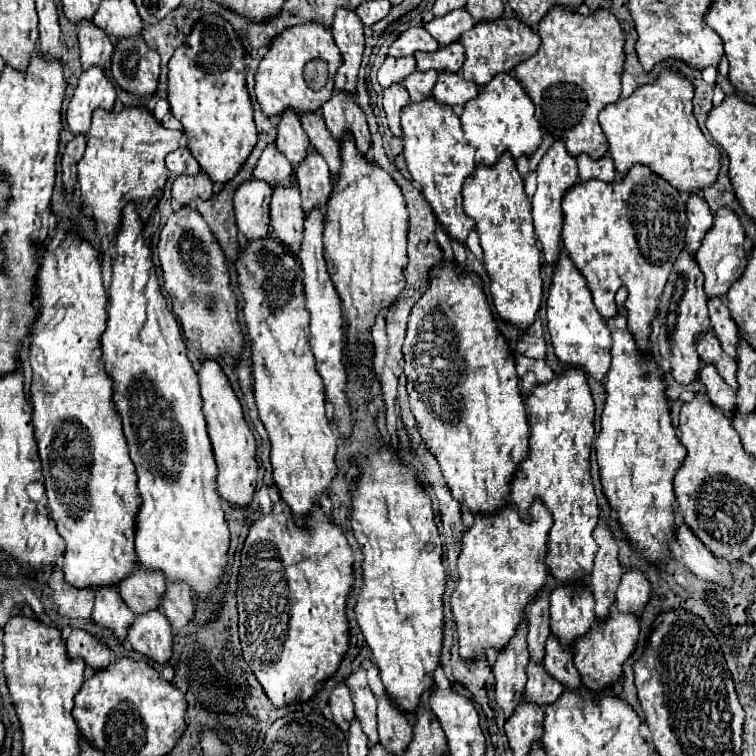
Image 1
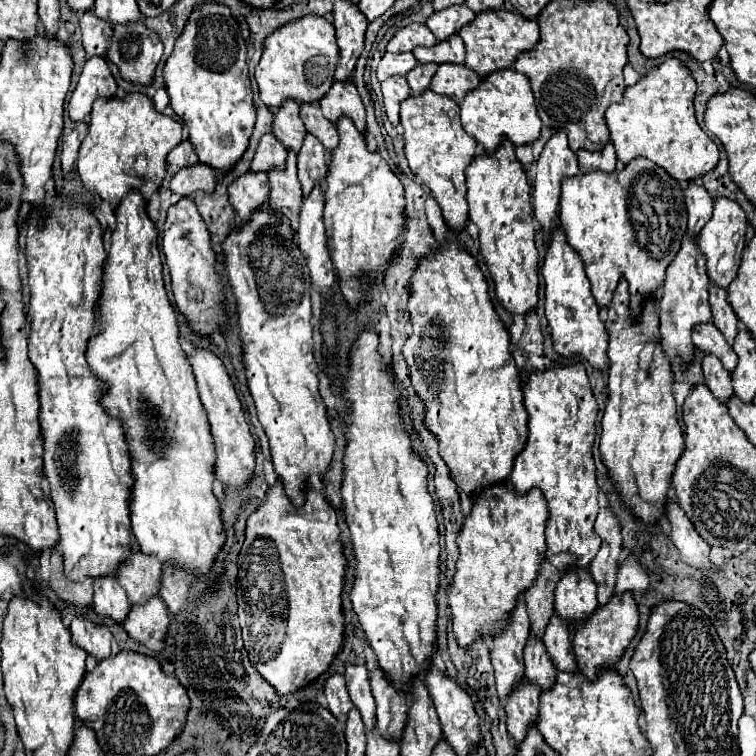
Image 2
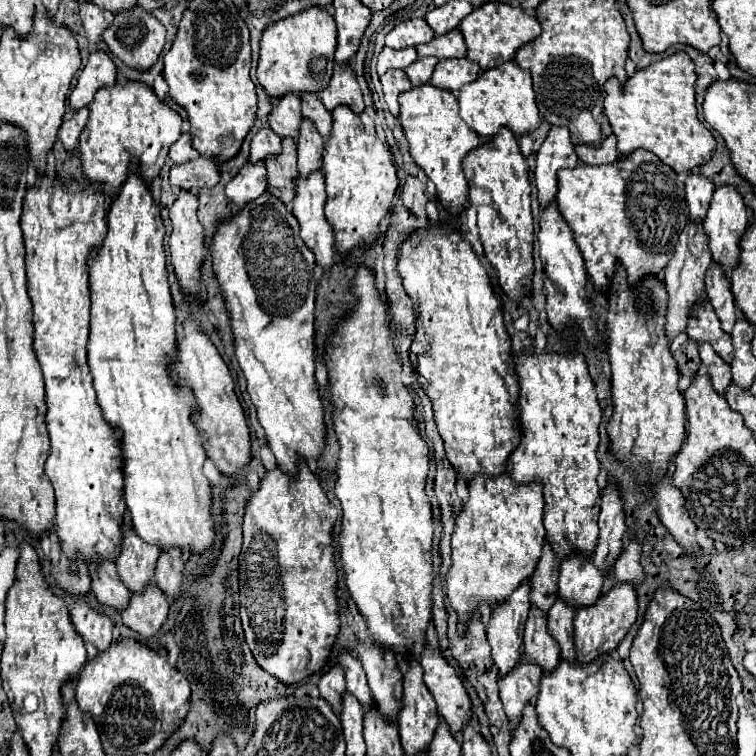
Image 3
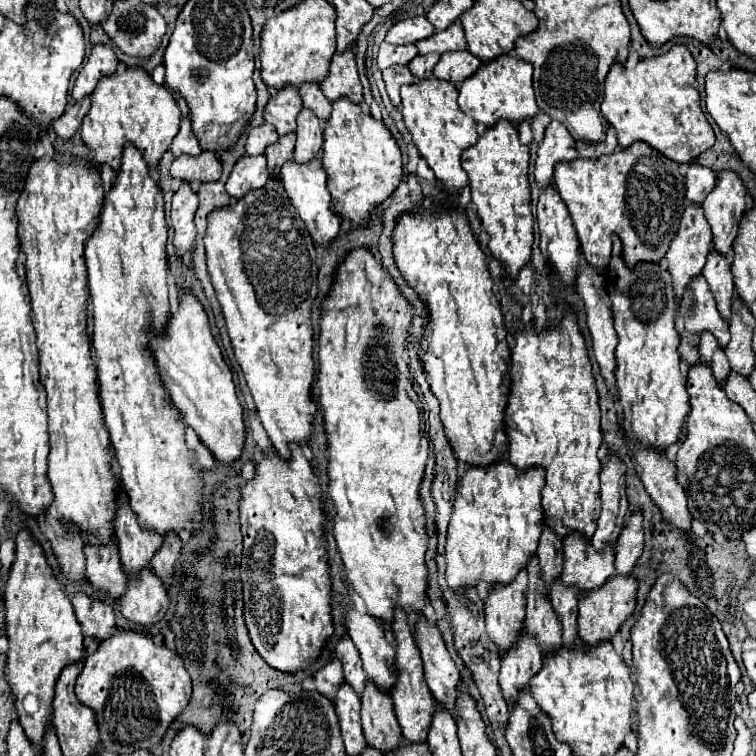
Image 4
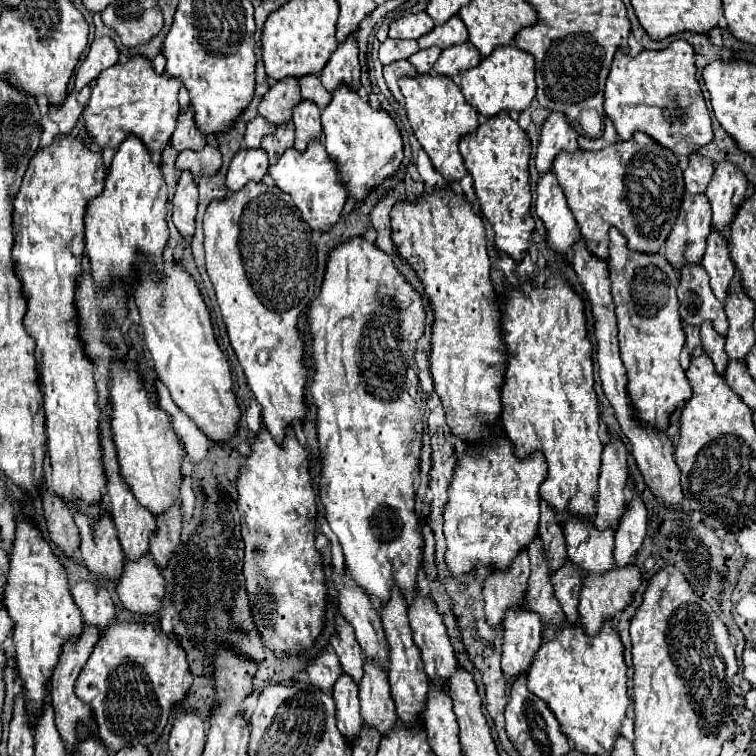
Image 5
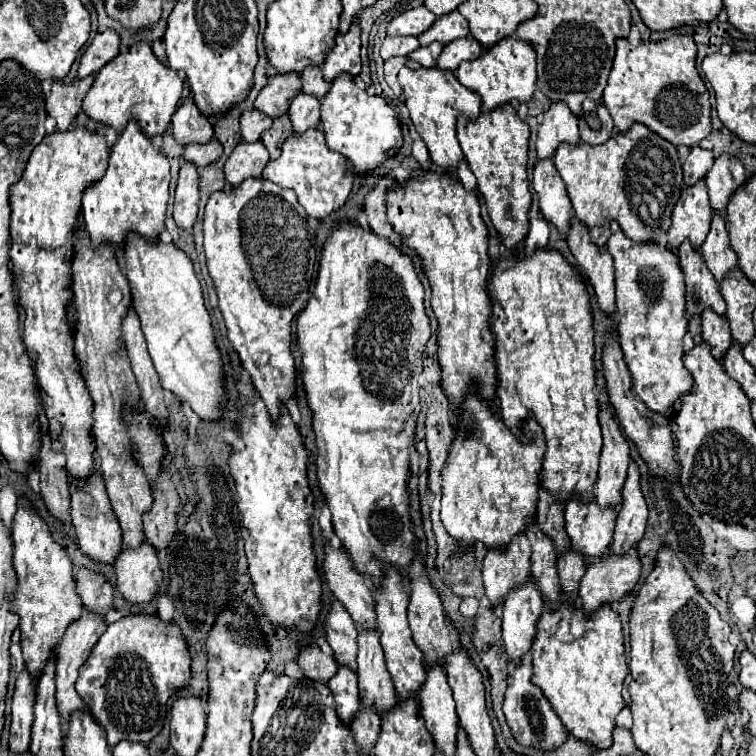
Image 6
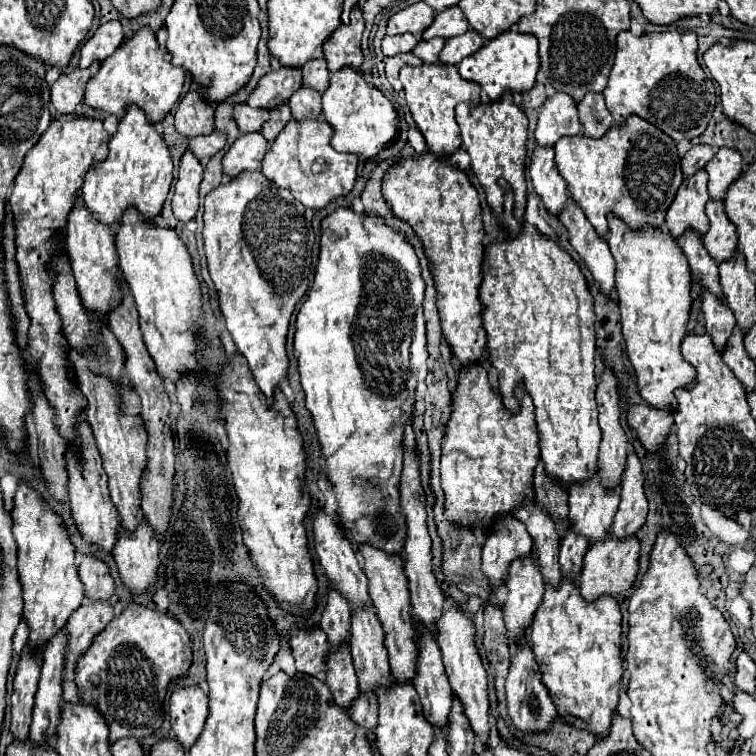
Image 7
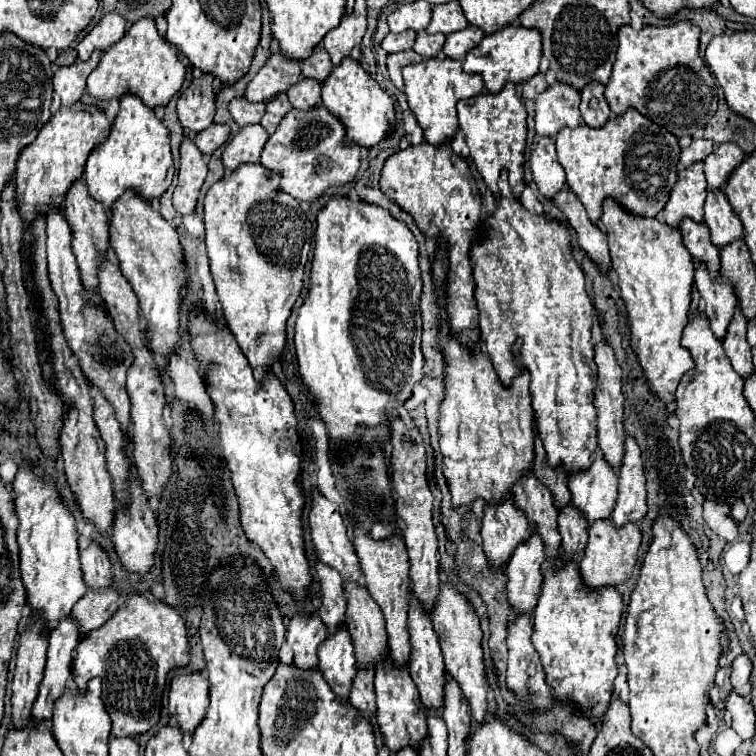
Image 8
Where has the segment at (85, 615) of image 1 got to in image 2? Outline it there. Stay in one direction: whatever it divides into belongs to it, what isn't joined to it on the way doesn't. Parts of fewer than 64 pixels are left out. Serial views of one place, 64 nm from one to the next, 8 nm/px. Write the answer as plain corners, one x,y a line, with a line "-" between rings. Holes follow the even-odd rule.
52,556
52,574
50,574
50,586
52,590
58,594
60,600
72,604
72,606
90,606
92,604
92,580
84,580
84,582
70,582
64,576
64,568
62,568
62,558
60,556

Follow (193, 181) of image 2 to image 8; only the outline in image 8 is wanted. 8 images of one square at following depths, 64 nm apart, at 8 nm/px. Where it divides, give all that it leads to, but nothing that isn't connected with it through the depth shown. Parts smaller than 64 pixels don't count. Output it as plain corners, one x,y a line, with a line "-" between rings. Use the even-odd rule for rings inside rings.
212,124
204,132
196,134
194,144
196,144
196,148
204,156
210,156
214,150
218,150
222,144
228,142
228,136
230,136
230,126
226,126
226,124

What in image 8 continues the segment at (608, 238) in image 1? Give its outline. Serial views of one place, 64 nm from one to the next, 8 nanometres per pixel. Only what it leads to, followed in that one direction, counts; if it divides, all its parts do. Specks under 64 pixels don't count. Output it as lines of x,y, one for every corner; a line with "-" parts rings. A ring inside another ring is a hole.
634,108
624,116
612,116
600,130
588,128
586,124
574,130
560,130
556,136
556,152
566,172
568,188
584,204
592,224
598,224
606,198
616,200
616,204
634,216
654,218
666,206
670,188
678,180
678,138

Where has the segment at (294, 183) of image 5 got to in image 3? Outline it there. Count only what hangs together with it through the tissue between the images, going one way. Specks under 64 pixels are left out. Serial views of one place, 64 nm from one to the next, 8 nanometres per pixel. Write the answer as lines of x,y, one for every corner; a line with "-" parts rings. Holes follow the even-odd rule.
312,172
308,178
296,180
296,198
294,198
294,216
300,224
300,238
306,248
312,250
314,262
328,270
334,264
334,234
324,216
326,190
324,176

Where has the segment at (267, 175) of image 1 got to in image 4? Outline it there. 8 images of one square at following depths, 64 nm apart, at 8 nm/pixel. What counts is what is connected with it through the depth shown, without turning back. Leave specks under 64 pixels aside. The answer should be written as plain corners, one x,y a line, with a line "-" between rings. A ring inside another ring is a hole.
262,124
258,128
252,128
248,134
248,142
246,142
246,154
248,156
258,156
264,154
266,146
274,144
278,140
278,134
274,132
272,124

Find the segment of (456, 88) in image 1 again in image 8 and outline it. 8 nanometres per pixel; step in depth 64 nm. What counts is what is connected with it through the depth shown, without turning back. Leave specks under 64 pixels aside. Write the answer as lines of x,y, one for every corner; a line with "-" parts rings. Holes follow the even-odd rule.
468,26
466,30
460,30
460,32
446,36
446,44
444,44
442,52
446,58
464,60
464,56
482,42
482,38
484,38
484,32
480,28

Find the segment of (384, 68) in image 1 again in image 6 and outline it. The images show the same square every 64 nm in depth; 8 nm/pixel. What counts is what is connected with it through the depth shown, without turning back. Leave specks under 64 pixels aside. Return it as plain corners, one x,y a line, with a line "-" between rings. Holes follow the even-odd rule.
388,36
380,46
380,56
382,56
382,60
394,58
394,56
408,56
418,46
420,46
418,38
414,38
414,36
400,36
400,38

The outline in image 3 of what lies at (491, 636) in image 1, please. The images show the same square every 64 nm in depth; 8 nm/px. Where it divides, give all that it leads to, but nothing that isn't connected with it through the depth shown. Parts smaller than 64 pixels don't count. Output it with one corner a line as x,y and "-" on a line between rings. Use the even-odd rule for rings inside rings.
504,472
498,478
488,480
486,476
474,476
474,480
468,484
470,500
464,504
464,510
456,518
456,528
452,534
452,568
446,576
448,582
448,598
458,614
458,634
464,636
468,628
468,620
472,614
486,604
488,608
496,608
502,604
514,588
518,588
522,582
526,582
542,554
544,546
544,500
542,500
542,484
530,482
530,484
516,484
510,480
510,474

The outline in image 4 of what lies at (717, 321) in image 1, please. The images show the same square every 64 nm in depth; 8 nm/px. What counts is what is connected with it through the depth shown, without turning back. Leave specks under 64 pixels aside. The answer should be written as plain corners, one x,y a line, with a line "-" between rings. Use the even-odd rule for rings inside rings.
712,250
708,256
708,262
704,266
702,276
706,278
706,282
710,286
710,292
716,300
716,308
718,308
720,316
726,320
726,324
730,324
730,316
732,316
730,308
732,308
732,298
734,298
730,260

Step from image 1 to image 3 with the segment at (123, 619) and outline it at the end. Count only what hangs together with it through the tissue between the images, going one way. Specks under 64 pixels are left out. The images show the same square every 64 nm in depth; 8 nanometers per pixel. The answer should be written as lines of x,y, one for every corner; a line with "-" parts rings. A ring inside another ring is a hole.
104,562
100,568
92,566
90,576
92,576
92,592
94,592
96,600
104,606
110,606
110,608
116,608
118,612
122,612
122,608
126,608
126,604
130,602
130,592
118,580
116,564

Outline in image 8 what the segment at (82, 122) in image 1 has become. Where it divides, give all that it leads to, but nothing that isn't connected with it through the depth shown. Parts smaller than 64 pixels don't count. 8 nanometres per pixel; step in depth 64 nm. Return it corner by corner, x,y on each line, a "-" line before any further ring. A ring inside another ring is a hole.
110,12
106,14
86,36
78,42
78,58
88,60
94,50
106,52
112,48
126,32
126,22
120,14

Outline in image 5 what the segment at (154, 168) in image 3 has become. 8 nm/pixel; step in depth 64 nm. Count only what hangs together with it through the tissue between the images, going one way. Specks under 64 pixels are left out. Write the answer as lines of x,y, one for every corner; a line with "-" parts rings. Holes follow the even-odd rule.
140,56
104,70
92,86
92,96
82,116
88,136
100,148
100,152
106,148
118,150
122,140
130,134
140,138
150,152
162,152
176,130
176,118
180,114
180,86
182,84
176,78
170,78
166,72
158,76
152,62

